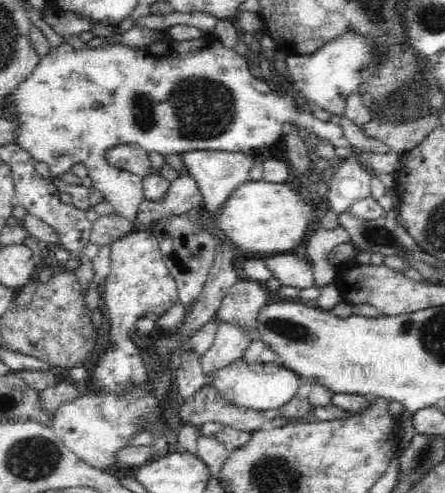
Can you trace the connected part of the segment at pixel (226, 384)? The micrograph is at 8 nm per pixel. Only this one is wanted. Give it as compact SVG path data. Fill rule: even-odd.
M241 358L221 370L215 370L210 385L223 393L231 404L253 410L275 410L297 394L301 380L295 371L277 362L251 363Z

